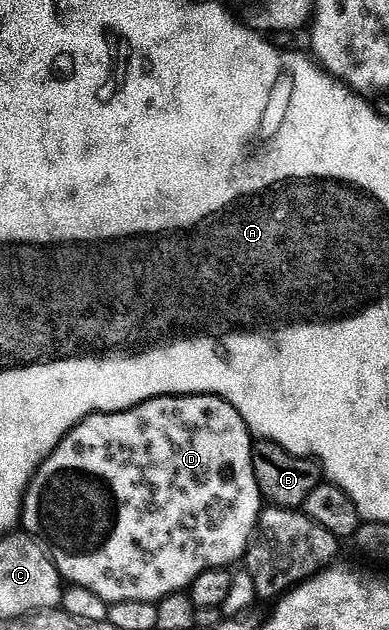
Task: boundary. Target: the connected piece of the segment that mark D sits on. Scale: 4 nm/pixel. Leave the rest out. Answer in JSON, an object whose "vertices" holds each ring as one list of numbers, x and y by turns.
{"vertices":[[164,395,158,399,148,399,147,402,141,403,138,407,132,407,126,411,106,411,89,415,66,435,61,444,42,461,41,467,34,473,33,480,29,483,28,489,25,490,25,500,21,502,20,526,23,528,24,534,30,535,32,539,37,540,45,548,47,554,49,554,50,561,57,566,57,571,61,574,61,578,66,584,82,587,83,589,91,589,91,593,99,593,99,597,103,597,108,604,118,603,119,601,147,601,148,603,156,604,168,595,174,595,180,591,188,592,190,585,195,581,195,577,199,577,199,573,229,569,234,566,232,563,236,559,237,562,244,560,245,552,249,550,249,544,253,542,253,536,257,529,257,519,261,516,263,510,261,490,255,481,255,469,253,468,254,442,254,436,251,434,249,426,243,421,241,414,218,395]]}

